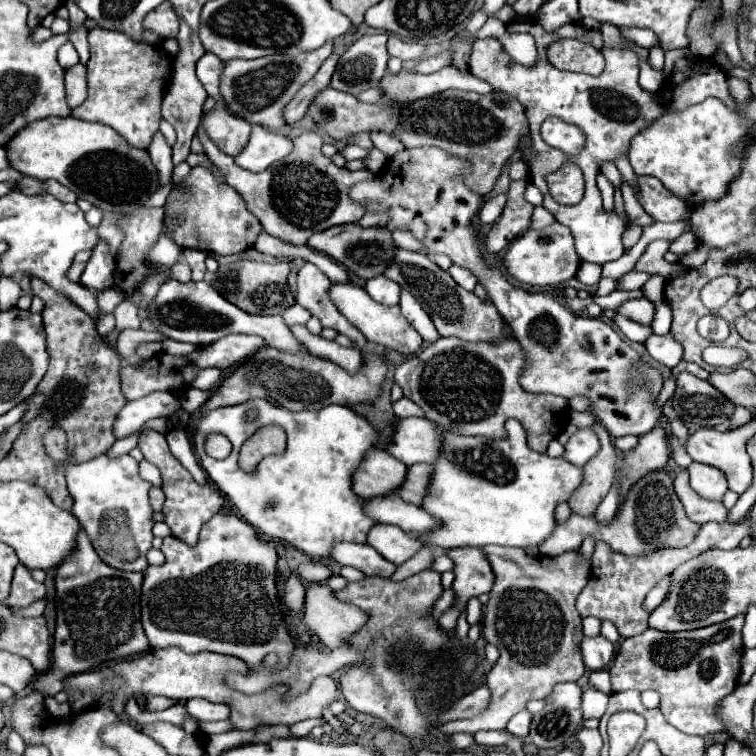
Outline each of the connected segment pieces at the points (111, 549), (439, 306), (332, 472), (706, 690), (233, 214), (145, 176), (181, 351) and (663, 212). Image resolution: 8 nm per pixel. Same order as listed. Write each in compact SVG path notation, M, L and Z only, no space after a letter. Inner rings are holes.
M52 426L43 438L48 454L56 461L64 461L68 492L74 500L72 514L84 526L94 550L104 564L124 572L144 572L148 568L146 552L152 548L152 508L148 502L150 482L138 476L138 462L130 456L110 458L100 454L94 460L74 464L67 461L67 438L60 426Z
M398 248L396 260L388 266L388 272L384 272L384 276L398 282L404 290L408 290L422 304L422 308L432 318L440 336L456 336L466 342L480 342L480 340L494 342L500 336L508 334L508 328L492 302L484 302L474 292L460 288L446 270L436 266L424 254Z
M266 400L204 412L194 430L194 452L200 466L232 502L238 516L260 534L284 540L308 556L328 556L330 546L340 540L366 542L374 520L362 512L362 498L350 490L350 476L374 442L374 428L346 406L326 406L316 412L284 412ZM250 412L256 412L254 420L248 420ZM250 424L258 424L258 428L268 424L282 426L288 434L288 446L280 456L264 458L254 472L244 472L238 466L238 452L250 438ZM210 432L220 432L232 442L228 458L214 460L204 452L204 436Z
M736 616L724 624L698 630L670 634L646 628L642 634L626 638L608 668L612 676L612 692L656 690L660 694L662 714L676 730L692 736L724 732L724 726L714 716L714 708L720 698L736 688L744 650L740 634L742 626L744 616Z
M197 166L188 176L188 192L174 188L166 201L166 224L172 240L182 248L196 248L212 254L238 254L254 246L262 226L246 208L244 198L228 184L220 182L210 168Z
M44 118L32 124L26 124L6 146L10 168L18 170L24 176L38 178L38 180L56 180L70 188L78 198L92 202L96 208L108 214L130 214L138 210L156 190L158 190L158 176L156 168L152 168L150 156L146 150L138 150L130 146L122 136L118 136L112 128L98 124L98 122L84 122L78 118Z
M165 338L162 341L163 352L174 355L174 356L184 356L193 352L196 346L190 343L178 342L169 338Z
M637 176L640 206L658 222L676 222L690 216L690 208L680 198L670 196L663 184L652 176Z

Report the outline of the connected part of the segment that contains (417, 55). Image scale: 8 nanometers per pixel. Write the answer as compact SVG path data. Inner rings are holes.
M390 36L386 48L388 48L390 56L396 56L396 58L400 58L404 62L424 58L424 50L426 50L420 42L410 42L402 38L400 39L398 36Z

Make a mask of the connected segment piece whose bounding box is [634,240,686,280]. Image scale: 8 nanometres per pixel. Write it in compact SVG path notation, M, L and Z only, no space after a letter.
M654 240L646 248L642 258L636 262L634 270L644 270L644 272L650 272L650 274L660 274L666 280L684 274L686 268L682 264L668 264L664 260L664 254L668 252L668 246L670 246L670 240Z

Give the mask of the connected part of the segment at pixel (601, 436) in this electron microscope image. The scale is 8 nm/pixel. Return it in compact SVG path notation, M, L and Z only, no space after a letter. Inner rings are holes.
M595 422L592 425L598 440L600 440L600 452L586 462L582 468L582 484L572 492L568 504L578 514L592 514L600 500L606 496L608 488L614 480L614 464L618 460L618 454L612 446L611 438L606 428Z

